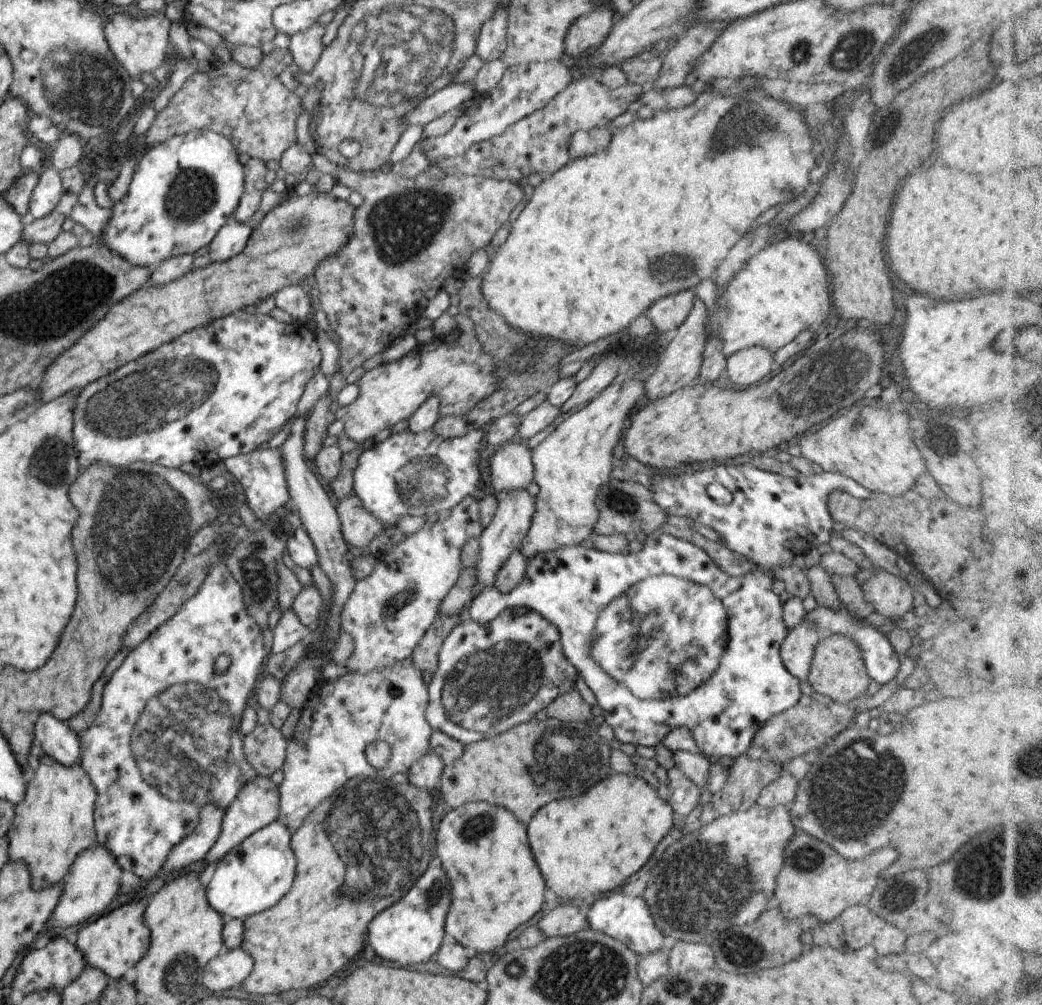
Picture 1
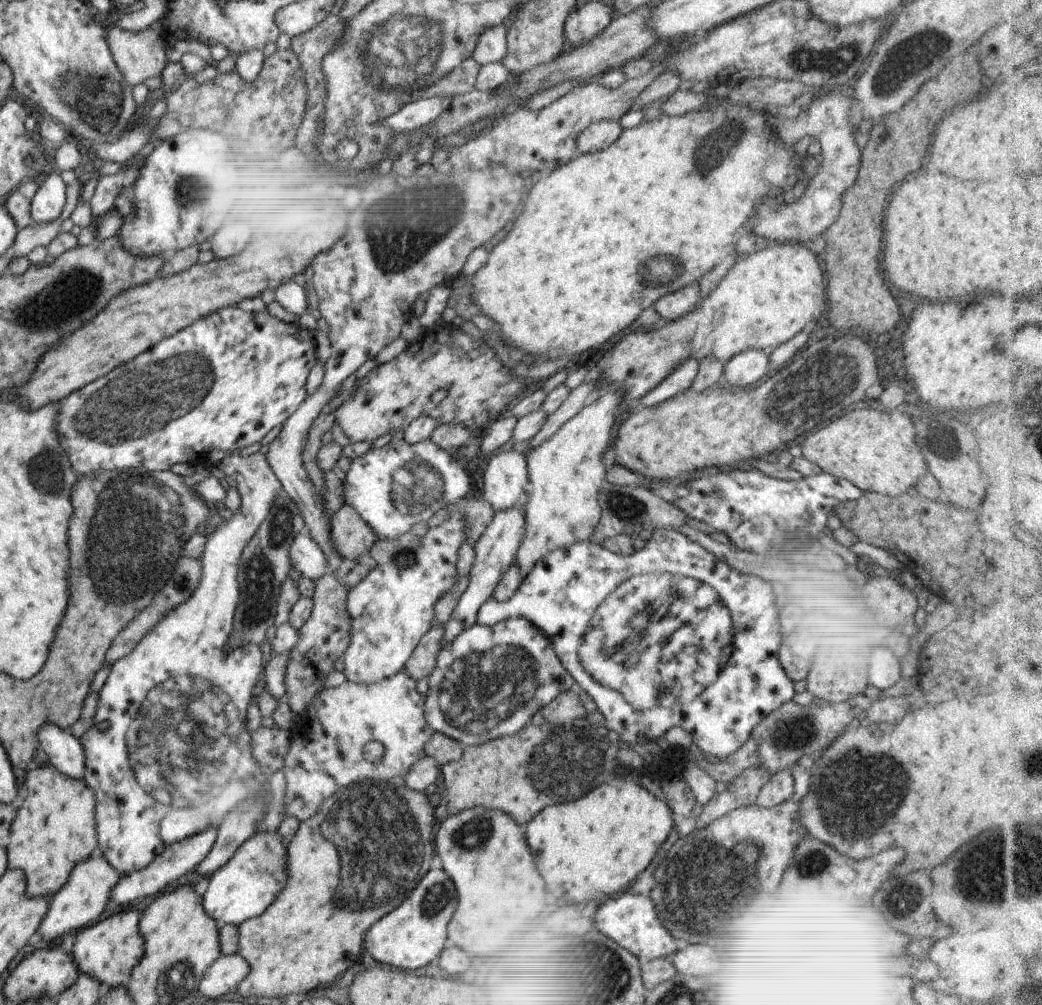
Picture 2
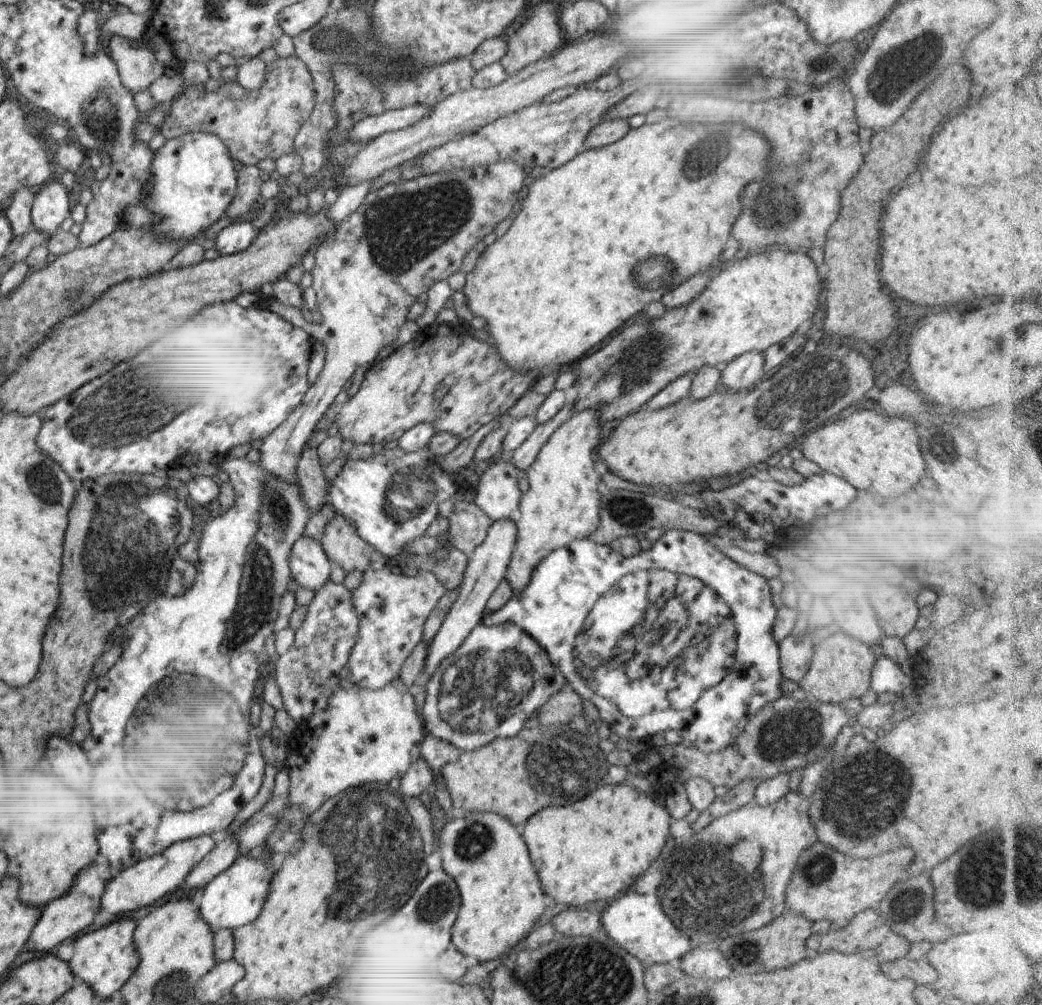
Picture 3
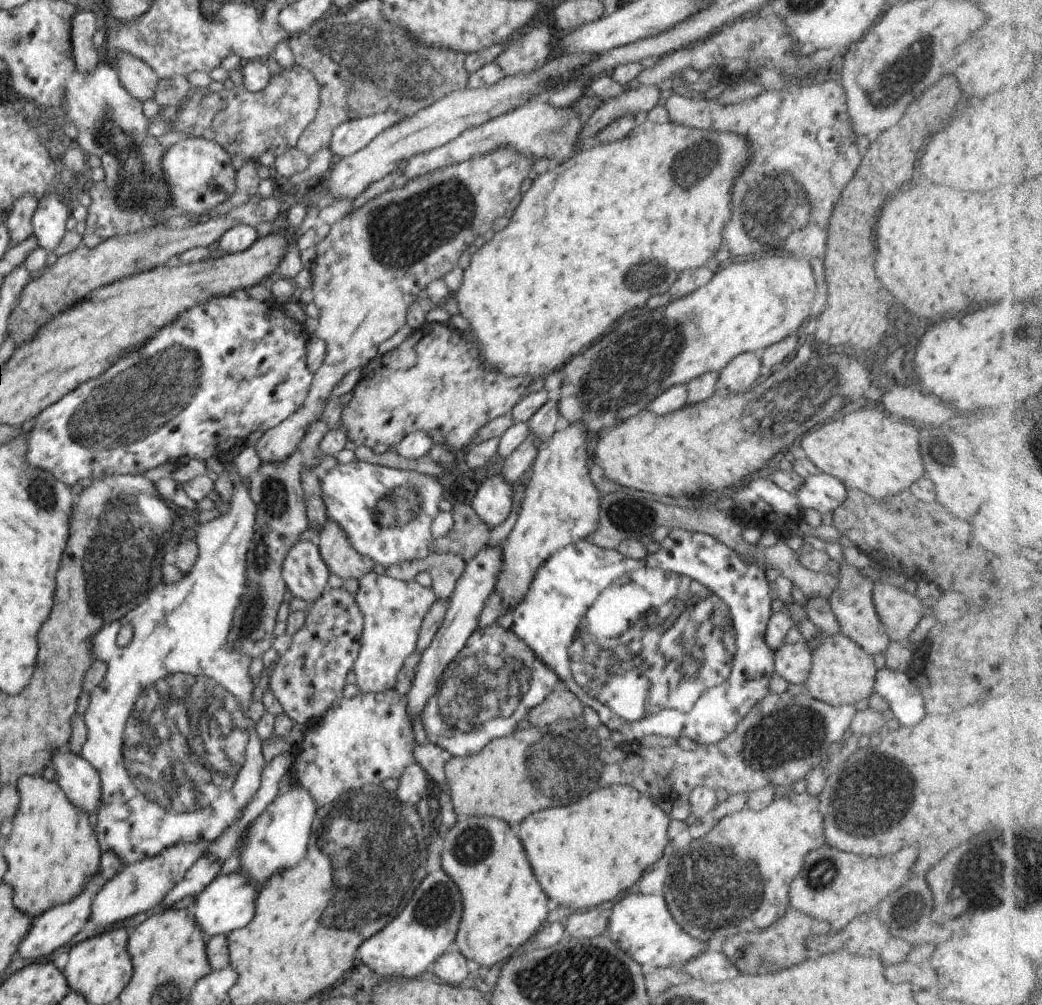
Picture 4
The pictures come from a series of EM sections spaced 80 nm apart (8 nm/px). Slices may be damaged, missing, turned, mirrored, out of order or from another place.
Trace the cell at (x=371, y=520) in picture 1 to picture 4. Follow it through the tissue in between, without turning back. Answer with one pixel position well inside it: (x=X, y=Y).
(x=333, y=543)

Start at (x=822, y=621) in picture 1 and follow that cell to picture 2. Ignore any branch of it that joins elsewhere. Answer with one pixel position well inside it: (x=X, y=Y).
(x=884, y=668)

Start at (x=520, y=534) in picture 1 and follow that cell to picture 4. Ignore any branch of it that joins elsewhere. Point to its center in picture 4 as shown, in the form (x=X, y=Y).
(x=480, y=578)

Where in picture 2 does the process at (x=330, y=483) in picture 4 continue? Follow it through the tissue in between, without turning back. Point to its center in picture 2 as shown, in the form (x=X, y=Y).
(x=394, y=487)

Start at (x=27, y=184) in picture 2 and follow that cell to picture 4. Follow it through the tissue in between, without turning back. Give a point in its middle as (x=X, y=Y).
(x=19, y=221)

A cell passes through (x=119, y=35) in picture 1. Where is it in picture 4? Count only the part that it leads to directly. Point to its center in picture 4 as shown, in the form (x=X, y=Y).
(x=136, y=76)

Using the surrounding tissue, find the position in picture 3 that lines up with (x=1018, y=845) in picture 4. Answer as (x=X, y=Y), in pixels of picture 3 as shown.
(x=1018, y=845)

